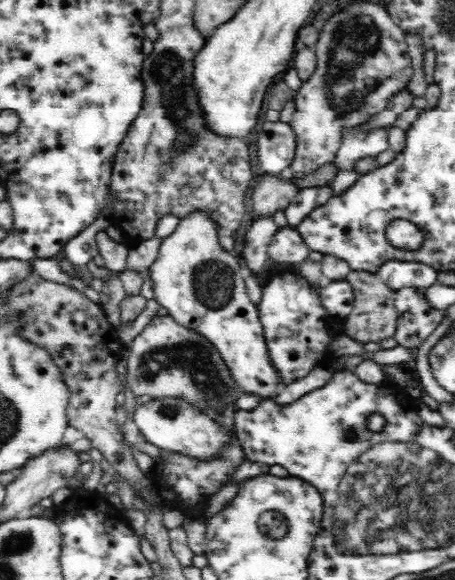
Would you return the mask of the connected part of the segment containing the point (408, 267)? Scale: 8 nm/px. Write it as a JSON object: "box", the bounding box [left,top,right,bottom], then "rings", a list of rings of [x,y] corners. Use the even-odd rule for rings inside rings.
{"box":[376,258,437,291],"rings":[[[393,258],[381,262],[376,267],[376,274],[393,291],[405,286],[428,288],[437,282],[437,270],[427,262],[401,261]]]}

